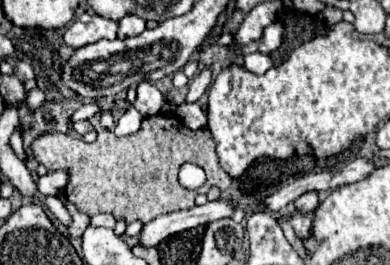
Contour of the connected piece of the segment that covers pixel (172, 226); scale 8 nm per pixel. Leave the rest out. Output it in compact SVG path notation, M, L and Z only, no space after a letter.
M206 202L204 206L194 206L190 210L180 210L180 212L170 212L164 216L158 216L154 220L150 220L148 224L144 224L140 236L138 236L138 246L144 248L154 248L158 246L162 240L166 240L168 236L180 234L184 230L214 222L214 220L222 220L234 214L234 204L232 202Z

